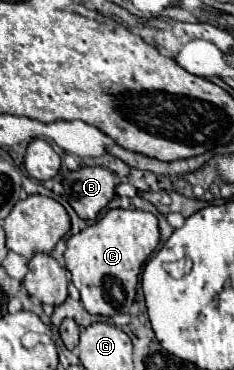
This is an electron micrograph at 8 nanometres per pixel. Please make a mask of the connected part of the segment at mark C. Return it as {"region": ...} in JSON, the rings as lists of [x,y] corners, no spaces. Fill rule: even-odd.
{"region":[[[109,210],[95,224],[67,238],[65,268],[71,272],[71,282],[81,292],[81,302],[87,312],[111,316],[115,312],[129,312],[135,300],[137,276],[145,260],[159,244],[157,218],[143,210]]]}

